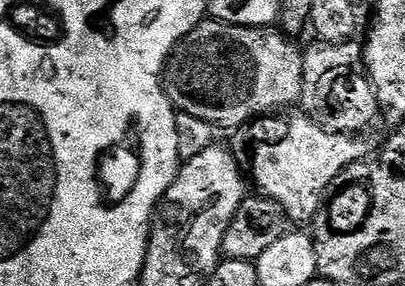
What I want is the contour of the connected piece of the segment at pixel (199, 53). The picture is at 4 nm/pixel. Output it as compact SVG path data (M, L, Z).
M212 17L206 18L195 29L191 29L191 33L182 37L166 59L163 72L165 96L180 114L199 117L217 129L236 129L270 113L292 108L301 98L303 85L303 51L293 43L296 42L290 36L273 25L240 27Z

